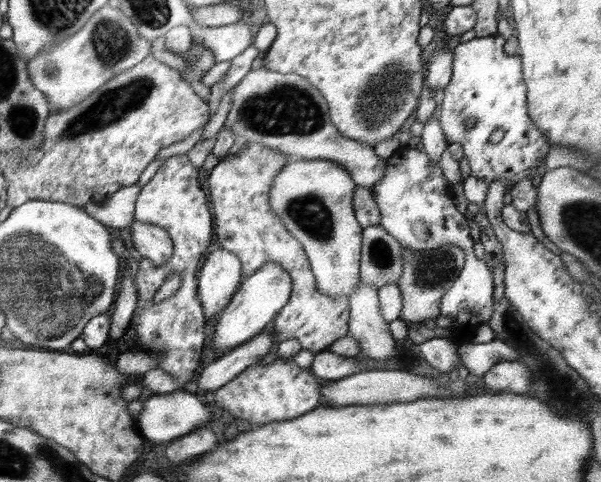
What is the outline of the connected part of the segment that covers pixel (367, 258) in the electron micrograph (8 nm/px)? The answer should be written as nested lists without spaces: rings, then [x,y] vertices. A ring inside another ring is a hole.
[[[379,225],[363,227],[361,232],[361,283],[377,290],[387,284],[397,285],[403,272],[399,242]]]

